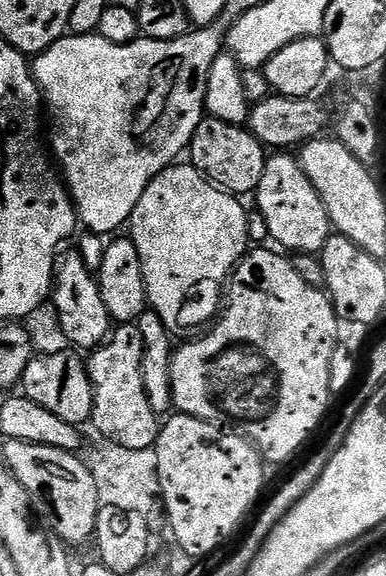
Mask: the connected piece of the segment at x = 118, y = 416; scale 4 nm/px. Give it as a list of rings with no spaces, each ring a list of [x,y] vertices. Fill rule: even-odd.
[[[124,323],[112,330],[107,342],[90,352],[91,359],[86,360],[87,372],[91,378],[93,389],[93,409],[90,422],[100,431],[102,438],[108,443],[116,443],[125,449],[152,449],[159,440],[161,426],[160,416],[149,405],[149,397],[145,397],[145,381],[141,377],[141,361],[143,360],[143,338],[141,329],[134,323]]]

